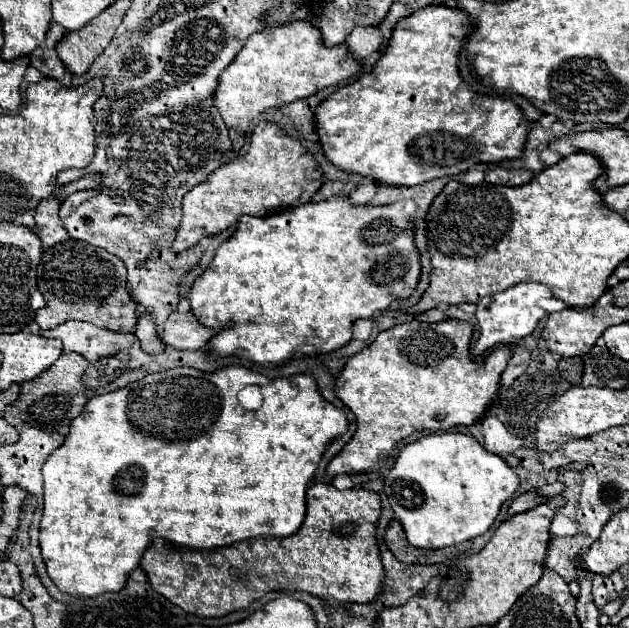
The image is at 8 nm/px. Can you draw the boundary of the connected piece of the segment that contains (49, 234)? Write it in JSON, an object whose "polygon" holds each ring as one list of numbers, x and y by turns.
{"polygon":[[50,194,50,198,42,200,36,208,34,220,36,220,36,234,42,240,44,248,50,248,62,240,68,238,66,228,62,226,62,222,58,220,58,208,60,208,62,198,58,198,56,194]]}

